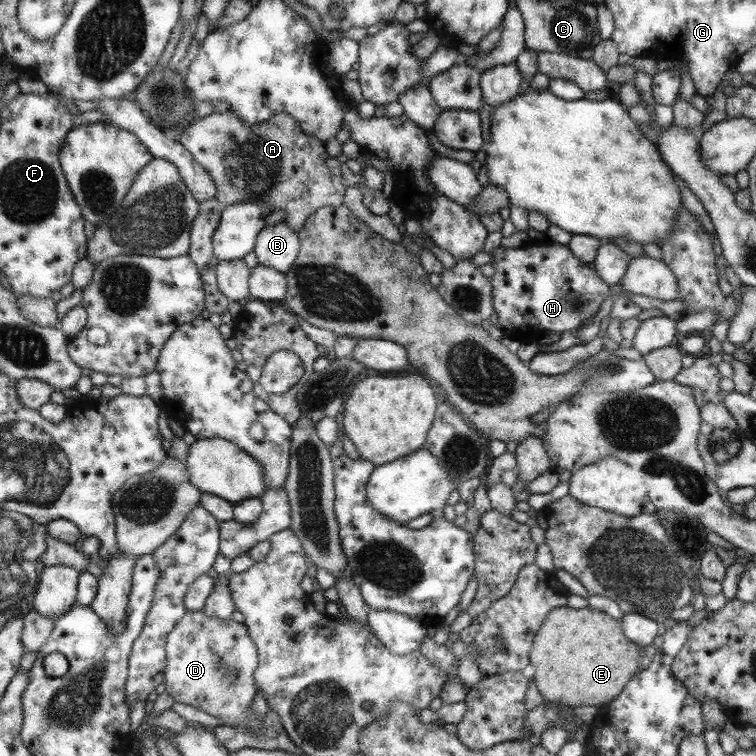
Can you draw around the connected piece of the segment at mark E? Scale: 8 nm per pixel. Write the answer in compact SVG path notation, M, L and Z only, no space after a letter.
M567 606L552 609L545 617L536 637L533 638L532 651L528 655L528 661L535 668L532 676L534 684L543 699L571 708L576 706L600 708L605 702L611 702L623 690L627 680L635 676L635 672L638 671L637 658L639 658L639 648L625 638L621 622L588 606L580 609Z

